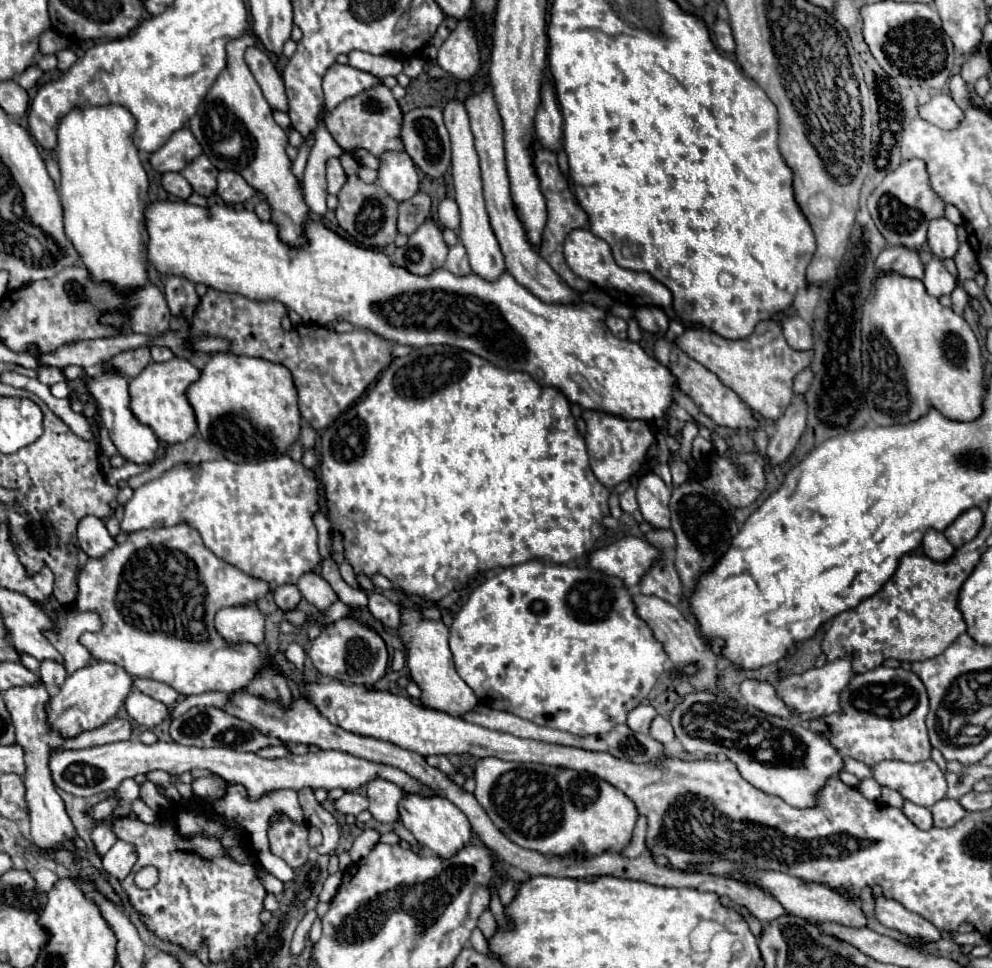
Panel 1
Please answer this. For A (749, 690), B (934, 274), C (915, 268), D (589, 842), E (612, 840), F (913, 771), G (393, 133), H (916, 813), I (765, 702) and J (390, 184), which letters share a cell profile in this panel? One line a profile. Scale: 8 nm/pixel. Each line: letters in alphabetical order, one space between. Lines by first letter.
A I
B
C
D E
F
G
H
J

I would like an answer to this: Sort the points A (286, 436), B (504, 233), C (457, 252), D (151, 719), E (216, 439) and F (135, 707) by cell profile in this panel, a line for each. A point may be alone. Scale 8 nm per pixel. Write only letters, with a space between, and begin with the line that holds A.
A E
B
C
D F

